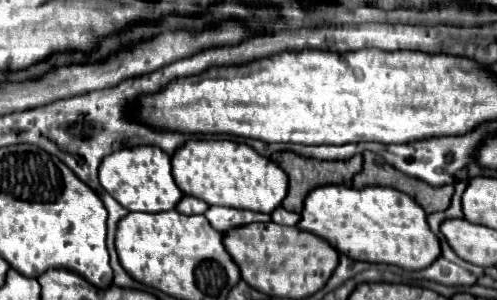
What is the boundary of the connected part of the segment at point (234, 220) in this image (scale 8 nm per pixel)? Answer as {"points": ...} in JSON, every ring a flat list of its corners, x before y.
{"points":[[211,206,205,212,205,218,221,234,225,234,227,230,231,230,235,226,245,226,245,224,251,224,251,222,269,222,271,220,269,214,255,214,251,210,227,210,227,208,219,208,219,206]]}

